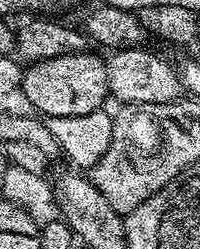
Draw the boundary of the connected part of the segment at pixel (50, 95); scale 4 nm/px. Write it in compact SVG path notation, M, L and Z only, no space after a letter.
M85 52L33 62L24 70L23 94L25 100L37 110L33 111L44 118L86 116L86 112L99 110L105 105L104 101L109 101L107 61L96 54Z

